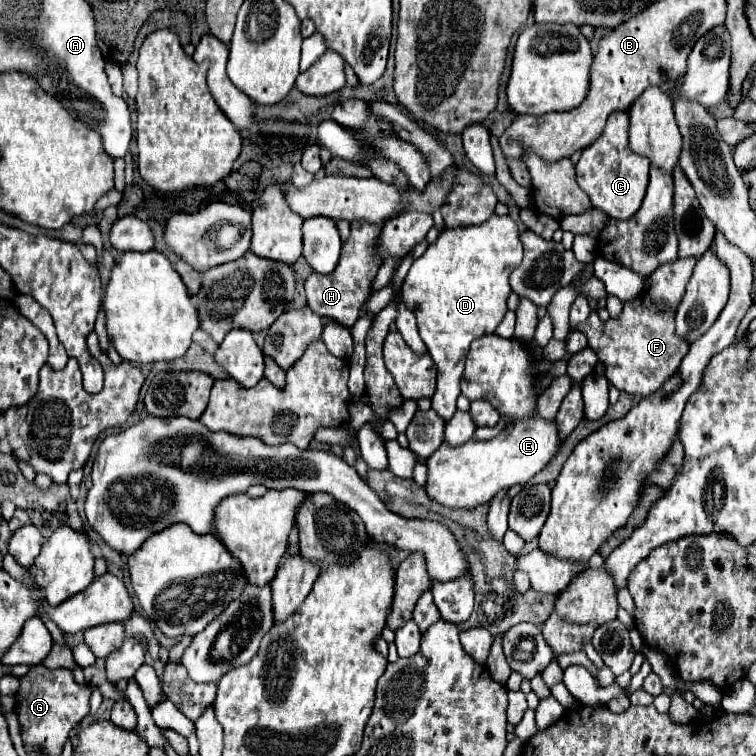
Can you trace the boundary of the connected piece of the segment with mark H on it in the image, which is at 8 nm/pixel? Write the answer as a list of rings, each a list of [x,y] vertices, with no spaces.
[[[352,221],[350,223],[350,237],[342,245],[342,255],[336,265],[336,269],[328,275],[312,273],[306,279],[306,295],[308,295],[308,307],[318,313],[320,317],[330,317],[342,327],[352,327],[360,317],[360,307],[372,293],[372,283],[378,275],[378,267],[384,263],[382,255],[374,249],[378,241],[378,233],[382,231],[386,221],[380,223],[368,223],[368,221]]]

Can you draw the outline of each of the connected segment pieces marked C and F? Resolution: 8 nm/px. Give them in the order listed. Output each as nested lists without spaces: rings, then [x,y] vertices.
[[[616,111],[608,117],[600,139],[582,151],[576,163],[576,181],[596,209],[602,209],[614,219],[630,219],[636,215],[646,195],[648,169],[650,161],[628,147],[628,113]]]
[[[644,291],[636,299],[624,303],[620,317],[602,321],[598,313],[592,311],[586,323],[580,325],[580,331],[588,337],[588,347],[596,351],[600,363],[606,369],[606,379],[620,391],[632,395],[634,401],[640,401],[658,389],[670,395],[676,391],[678,383],[682,383],[674,371],[680,367],[680,361],[688,353],[688,343],[674,331],[674,313],[674,307],[654,303]]]

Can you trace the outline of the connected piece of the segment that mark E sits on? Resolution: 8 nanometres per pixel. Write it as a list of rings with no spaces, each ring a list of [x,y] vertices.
[[[540,417],[514,421],[498,437],[490,441],[470,439],[458,447],[442,443],[430,455],[430,459],[426,459],[428,477],[424,489],[430,499],[444,507],[474,509],[478,505],[490,503],[490,499],[502,487],[512,487],[516,483],[530,481],[558,453],[560,445],[562,441],[558,439],[556,423],[548,423]]]

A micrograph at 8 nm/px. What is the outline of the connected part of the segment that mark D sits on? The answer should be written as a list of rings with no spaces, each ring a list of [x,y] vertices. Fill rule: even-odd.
[[[492,215],[488,221],[470,227],[454,227],[444,229],[436,243],[432,243],[422,257],[418,257],[404,283],[402,283],[402,299],[414,313],[418,321],[418,331],[422,341],[428,347],[436,367],[438,367],[438,387],[432,397],[432,409],[442,415],[442,419],[450,421],[456,413],[456,399],[460,395],[460,379],[462,379],[462,363],[466,361],[466,351],[470,343],[482,335],[494,333],[506,315],[506,299],[510,291],[510,271],[522,261],[522,243],[518,243],[518,227],[510,217]]]

